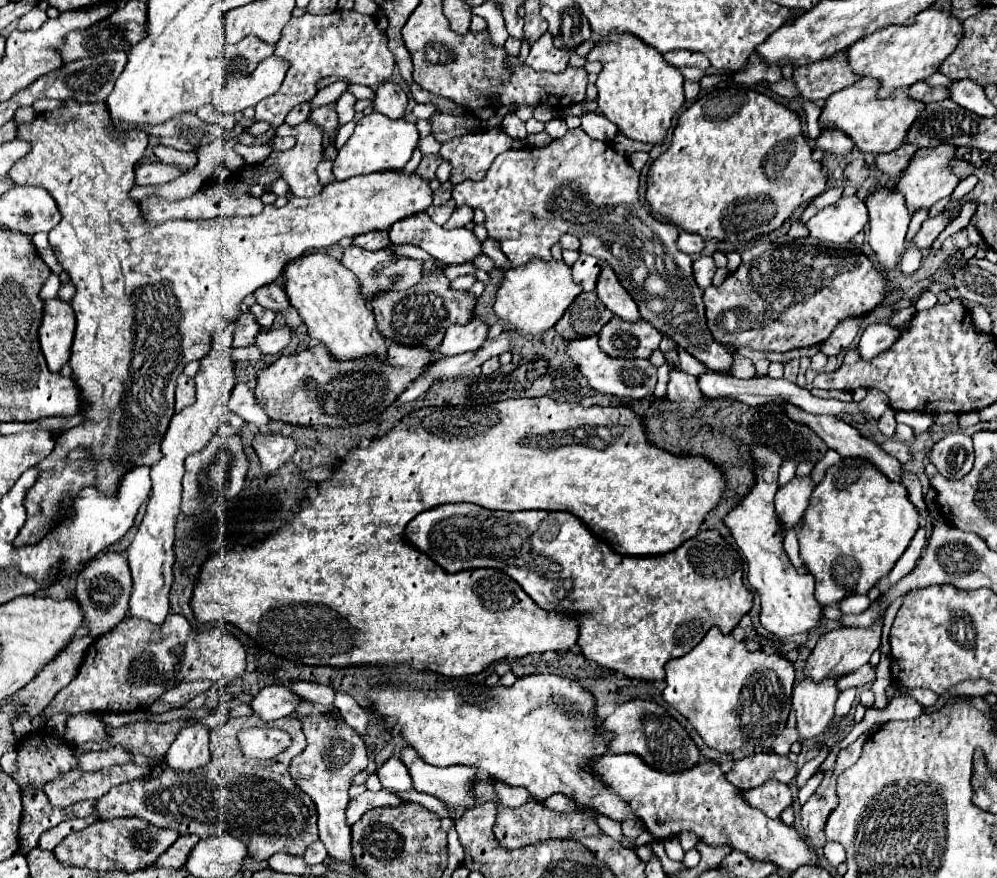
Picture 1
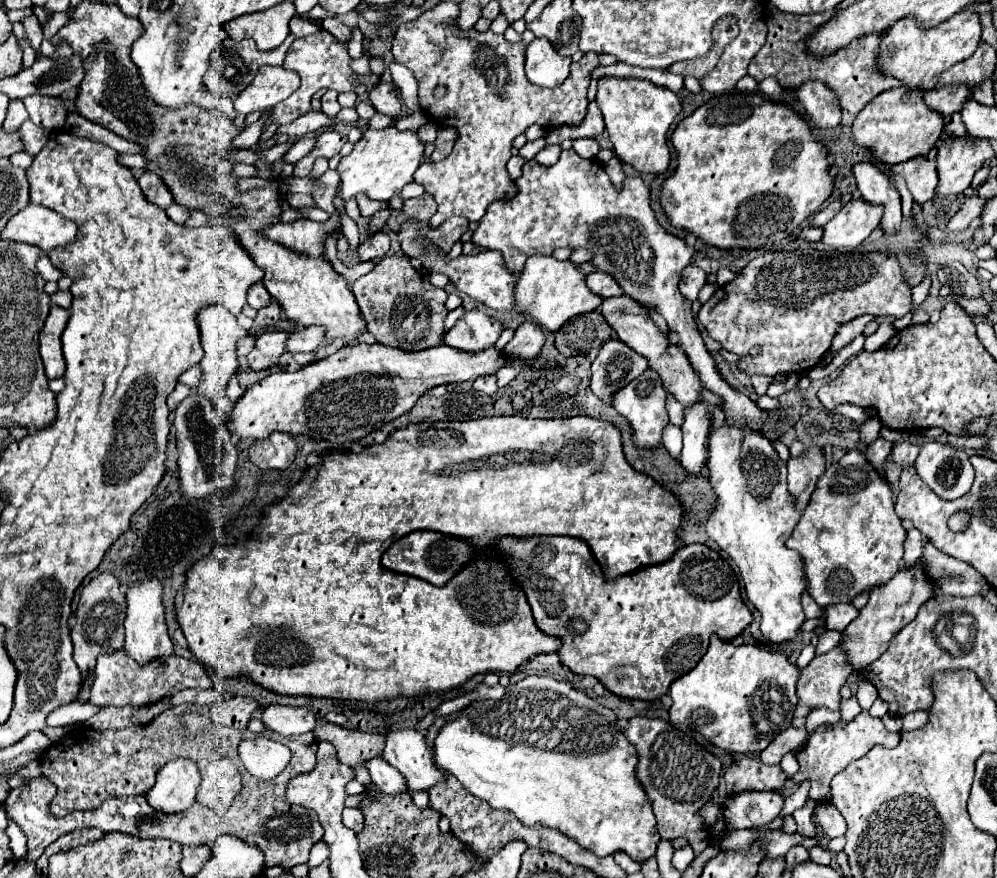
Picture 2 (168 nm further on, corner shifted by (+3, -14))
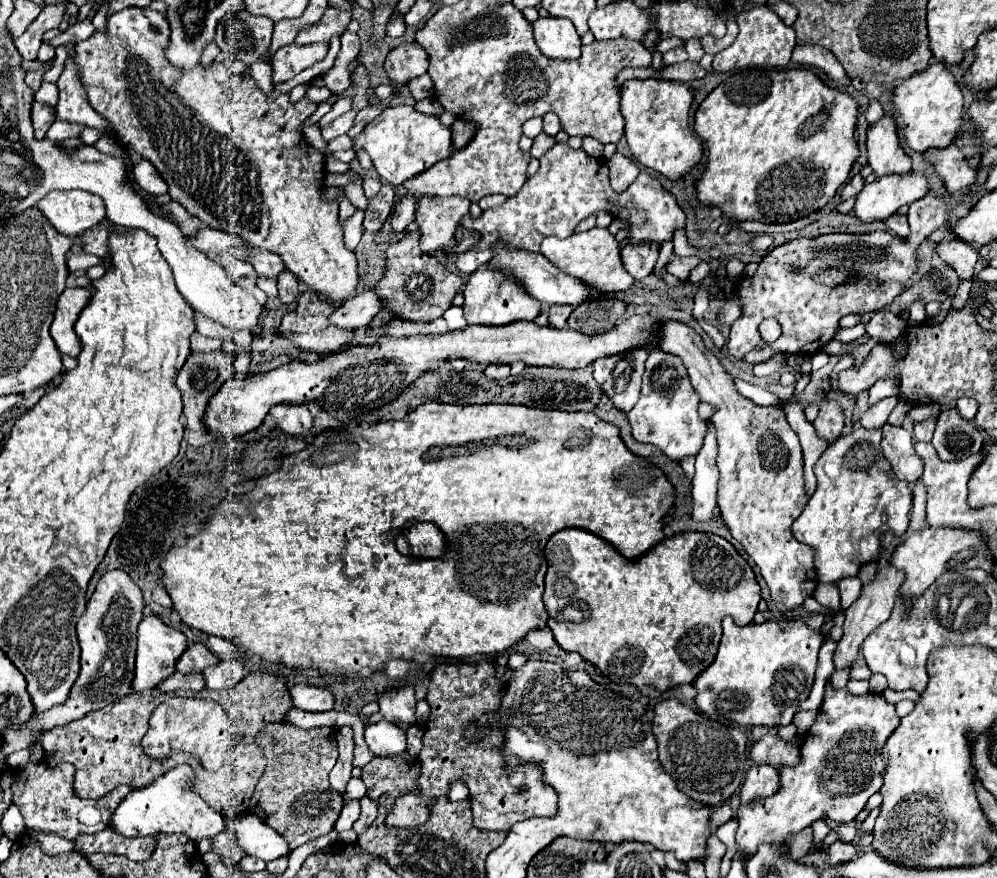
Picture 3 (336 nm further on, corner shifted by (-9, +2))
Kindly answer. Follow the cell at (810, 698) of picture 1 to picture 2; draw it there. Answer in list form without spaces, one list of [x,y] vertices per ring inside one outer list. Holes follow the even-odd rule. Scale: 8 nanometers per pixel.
[[[832,648],[826,654],[814,656],[814,660],[802,668],[798,678],[798,704],[808,706],[810,710],[828,708],[832,712],[840,710],[840,688],[846,678],[852,674],[852,668],[844,668],[844,656]]]

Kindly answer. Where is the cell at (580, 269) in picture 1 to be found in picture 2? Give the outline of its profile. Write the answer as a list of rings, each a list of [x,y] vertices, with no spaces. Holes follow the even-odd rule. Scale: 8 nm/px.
[[[590,272],[586,276],[586,286],[598,294],[600,298],[608,298],[608,296],[620,296],[622,288],[616,284],[616,280],[612,276],[608,276],[606,272]]]

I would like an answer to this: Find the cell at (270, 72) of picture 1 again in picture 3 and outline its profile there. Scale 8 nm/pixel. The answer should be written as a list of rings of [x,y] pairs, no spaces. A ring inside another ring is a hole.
[[[288,44],[280,48],[272,56],[272,82],[286,82],[294,78],[298,72],[310,68],[312,64],[320,62],[328,54],[328,44],[312,44],[312,46],[298,46]]]

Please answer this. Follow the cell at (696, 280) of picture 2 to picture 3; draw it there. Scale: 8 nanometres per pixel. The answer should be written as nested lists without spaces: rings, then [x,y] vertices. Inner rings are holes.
[[[674,254],[674,256],[670,258],[670,262],[666,264],[666,270],[668,270],[670,274],[674,274],[676,278],[686,280],[688,274],[690,274],[690,270],[692,270],[696,264],[700,264],[700,260],[698,260],[696,256],[686,256],[686,258],[682,258],[682,256],[676,256],[676,254]]]

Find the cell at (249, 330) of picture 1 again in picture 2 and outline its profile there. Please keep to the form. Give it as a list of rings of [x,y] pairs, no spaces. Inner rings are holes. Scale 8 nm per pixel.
[[[264,332],[264,334],[250,334],[254,340],[252,352],[246,356],[248,366],[252,370],[264,370],[276,366],[278,358],[284,352],[284,340],[288,338],[286,332]]]

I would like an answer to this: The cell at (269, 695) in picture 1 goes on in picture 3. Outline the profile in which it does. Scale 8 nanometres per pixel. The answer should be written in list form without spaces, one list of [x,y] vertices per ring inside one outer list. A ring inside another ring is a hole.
[[[296,684],[290,688],[290,694],[294,706],[306,712],[326,712],[334,708],[334,694],[328,688],[312,684]]]

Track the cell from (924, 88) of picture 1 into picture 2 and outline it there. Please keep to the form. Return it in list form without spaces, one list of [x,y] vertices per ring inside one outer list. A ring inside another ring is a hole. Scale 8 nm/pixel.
[[[944,88],[944,90],[928,90],[924,92],[924,102],[928,108],[940,112],[942,116],[950,116],[960,112],[962,104],[968,100],[970,88]]]

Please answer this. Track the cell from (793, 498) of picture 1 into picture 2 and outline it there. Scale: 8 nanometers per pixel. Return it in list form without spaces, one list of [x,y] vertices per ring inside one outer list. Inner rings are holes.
[[[810,446],[800,458],[788,462],[788,492],[794,496],[796,508],[802,512],[816,488],[816,480],[824,474],[824,456],[818,446]]]

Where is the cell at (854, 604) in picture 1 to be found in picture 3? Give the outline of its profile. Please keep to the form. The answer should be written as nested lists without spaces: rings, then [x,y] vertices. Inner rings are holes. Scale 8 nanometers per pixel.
[[[844,578],[838,582],[840,586],[840,596],[842,596],[842,610],[850,608],[850,604],[854,604],[860,596],[862,590],[862,582],[858,578]]]

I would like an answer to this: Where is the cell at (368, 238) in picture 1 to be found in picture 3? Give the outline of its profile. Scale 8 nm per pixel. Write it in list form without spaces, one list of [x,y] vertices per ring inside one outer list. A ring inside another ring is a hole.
[[[408,194],[408,196],[410,196],[410,198],[400,198],[400,202],[396,202],[396,206],[394,206],[394,214],[392,214],[390,224],[392,224],[392,228],[394,228],[396,232],[404,232],[404,228],[406,228],[410,222],[414,222],[414,218],[416,218],[418,198],[412,196],[412,194]]]

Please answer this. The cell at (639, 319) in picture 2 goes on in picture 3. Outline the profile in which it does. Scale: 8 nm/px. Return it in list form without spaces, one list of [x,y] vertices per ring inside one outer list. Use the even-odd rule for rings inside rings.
[[[664,324],[664,344],[660,344],[660,350],[678,354],[688,368],[688,376],[696,392],[700,392],[700,398],[718,406],[712,422],[718,440],[718,506],[726,526],[762,570],[778,608],[786,612],[802,606],[804,598],[814,594],[818,582],[812,548],[800,544],[790,530],[792,522],[808,504],[804,492],[804,458],[796,432],[790,428],[786,414],[780,408],[758,406],[736,392],[732,376],[688,324]]]

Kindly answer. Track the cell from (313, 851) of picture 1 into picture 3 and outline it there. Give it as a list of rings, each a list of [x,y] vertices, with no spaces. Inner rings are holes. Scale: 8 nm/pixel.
[[[346,800],[342,812],[340,812],[340,818],[334,826],[336,832],[344,832],[344,830],[350,830],[352,824],[358,820],[360,816],[360,800]]]

